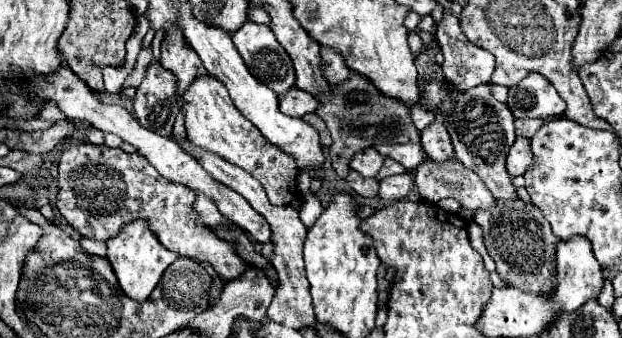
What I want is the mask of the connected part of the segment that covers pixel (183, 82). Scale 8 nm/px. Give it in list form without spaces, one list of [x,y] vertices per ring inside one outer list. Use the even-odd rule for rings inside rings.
[[[175,29],[167,33],[167,37],[161,43],[161,65],[165,69],[171,69],[173,75],[179,81],[179,91],[183,93],[185,87],[199,75],[205,73],[205,67],[199,59],[199,55],[187,45],[185,35],[181,29]]]

